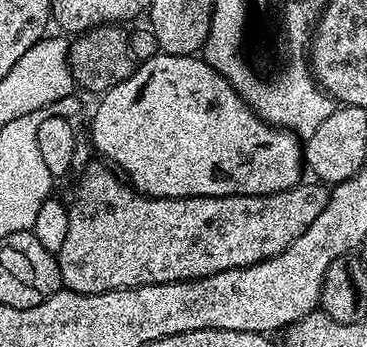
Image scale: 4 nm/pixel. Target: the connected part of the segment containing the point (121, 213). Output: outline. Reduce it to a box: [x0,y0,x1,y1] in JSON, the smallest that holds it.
[57,163,328,293]

